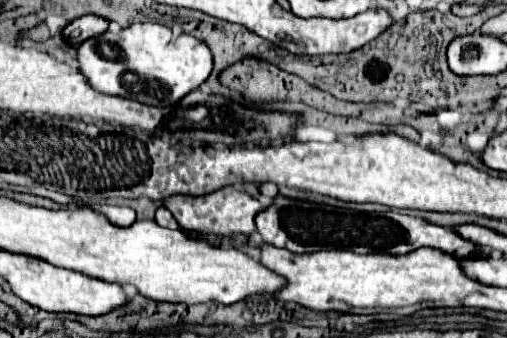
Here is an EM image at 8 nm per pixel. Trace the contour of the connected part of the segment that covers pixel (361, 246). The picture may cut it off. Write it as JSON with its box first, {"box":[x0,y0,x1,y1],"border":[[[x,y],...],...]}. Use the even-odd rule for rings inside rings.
{"box":[255,194,479,258],"border":[[[277,194],[273,202],[255,216],[255,224],[263,242],[299,254],[315,252],[315,250],[333,250],[333,248],[351,250],[357,254],[375,254],[375,252],[407,254],[421,246],[437,248],[459,258],[469,258],[479,254],[473,242],[463,240],[457,232],[431,224],[423,218],[403,216],[399,212],[355,212],[355,210],[333,208],[317,202],[295,200],[283,194]]]}

